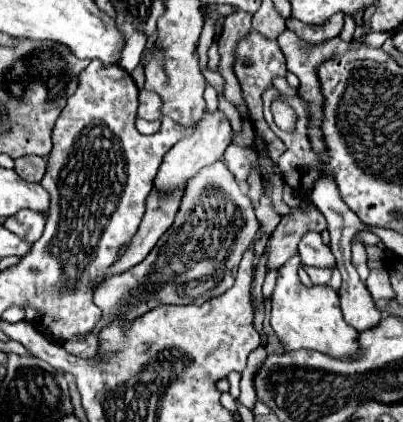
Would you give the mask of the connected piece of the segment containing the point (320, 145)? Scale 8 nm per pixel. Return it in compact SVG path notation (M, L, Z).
M284 31L280 35L280 49L288 61L288 71L292 71L298 79L300 79L300 97L304 99L306 107L308 107L308 141L314 149L316 155L326 155L328 153L328 147L326 147L326 141L324 141L324 135L322 135L322 121L324 121L324 113L322 113L322 107L324 107L324 95L322 95L322 89L320 89L320 79L318 79L318 65L324 63L326 59L330 59L332 55L344 55L346 51L353 47L357 47L360 43L344 43L340 41L338 37L332 37L324 43L316 43L316 45L310 45L306 43L304 39L296 37L292 31Z

